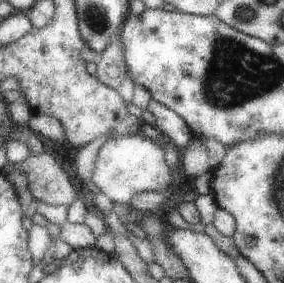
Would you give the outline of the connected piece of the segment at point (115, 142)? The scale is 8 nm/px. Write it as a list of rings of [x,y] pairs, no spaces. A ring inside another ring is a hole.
[[[129,134],[111,138],[103,146],[97,160],[95,184],[112,202],[117,202],[133,210],[133,198],[149,192],[167,193],[173,180],[174,172],[167,165],[164,145],[147,138],[143,134]]]

